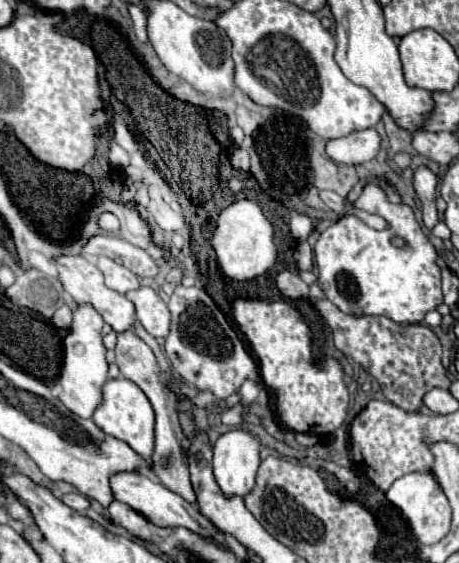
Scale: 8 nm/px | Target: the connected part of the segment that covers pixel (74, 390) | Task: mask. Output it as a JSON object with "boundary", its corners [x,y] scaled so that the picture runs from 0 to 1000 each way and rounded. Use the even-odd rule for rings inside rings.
{"boundary":[[[168,538],[168,545],[159,549],[155,584],[137,602],[137,613],[142,613],[142,634],[137,634],[137,655],[133,655],[137,698],[129,702],[129,709],[150,730],[185,744],[194,744],[203,730],[216,723],[220,687],[233,677],[233,641],[229,641],[220,581],[224,581],[224,567],[216,567],[216,556],[194,538]]]}

